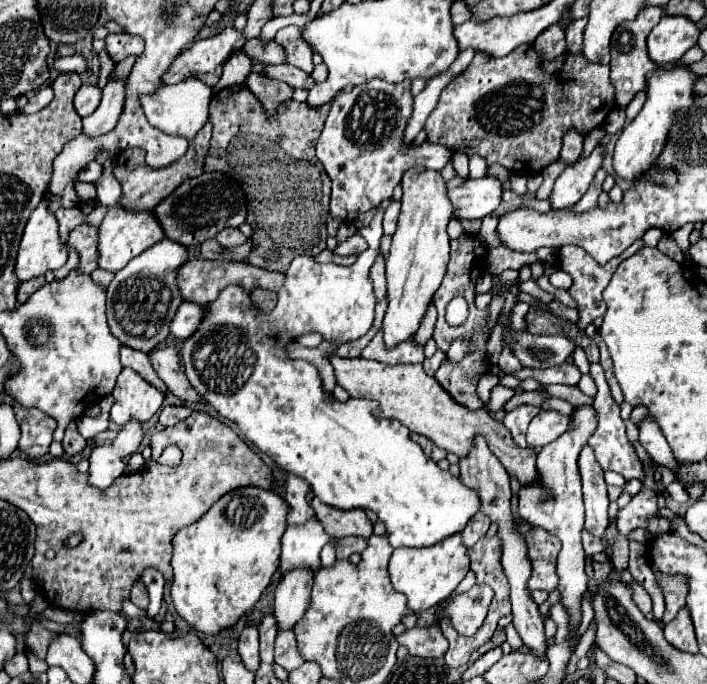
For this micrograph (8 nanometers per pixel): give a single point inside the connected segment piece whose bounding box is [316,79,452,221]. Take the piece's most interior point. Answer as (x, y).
(362, 148)

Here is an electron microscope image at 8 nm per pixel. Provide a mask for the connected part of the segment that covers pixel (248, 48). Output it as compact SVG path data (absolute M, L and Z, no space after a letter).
M254 37L244 45L244 51L254 61L262 61L262 63L270 63L270 65L286 61L284 47L280 47L274 39L272 41L262 41L260 37Z

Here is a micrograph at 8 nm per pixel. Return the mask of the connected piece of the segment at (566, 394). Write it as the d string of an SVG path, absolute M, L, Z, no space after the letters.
M548 385L546 391L548 391L552 397L564 399L564 401L574 403L574 405L593 405L594 402L593 398L584 395L576 385Z

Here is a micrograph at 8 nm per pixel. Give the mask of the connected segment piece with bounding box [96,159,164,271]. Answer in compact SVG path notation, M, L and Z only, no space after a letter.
M108 159L103 164L102 177L96 181L96 189L98 189L96 199L100 201L100 205L106 207L106 217L100 223L98 253L100 253L100 267L108 269L108 271L122 269L130 259L134 259L136 255L140 255L142 251L146 251L148 247L152 247L154 243L164 239L164 229L160 227L160 221L156 219L156 215L152 211L130 211L120 205L122 187L113 175L114 166L114 161Z

